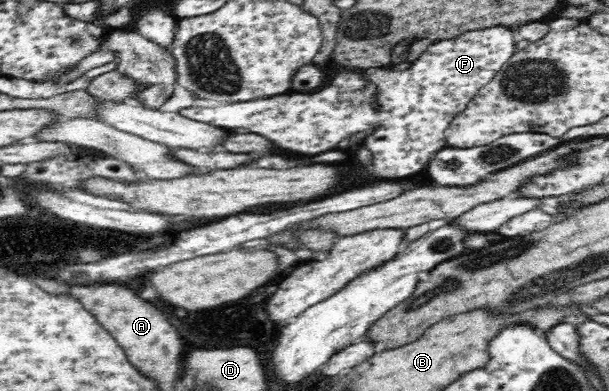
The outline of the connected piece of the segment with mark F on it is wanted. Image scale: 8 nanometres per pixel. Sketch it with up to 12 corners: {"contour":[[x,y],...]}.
{"contour":[[497,25],[370,68],[367,177],[409,177],[515,53]]}

